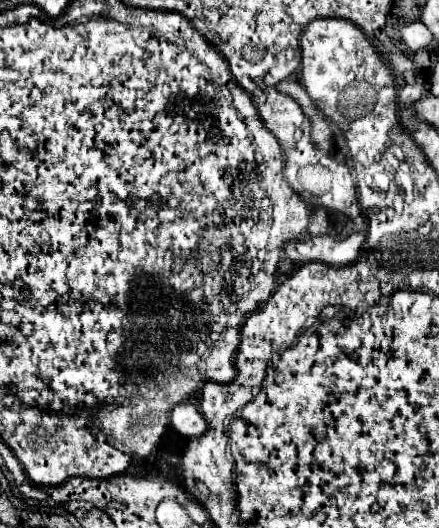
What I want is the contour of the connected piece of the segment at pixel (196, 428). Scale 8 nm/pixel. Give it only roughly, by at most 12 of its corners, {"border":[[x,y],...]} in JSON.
{"border":[[177,405],[171,425],[187,439],[207,431],[193,405]]}

